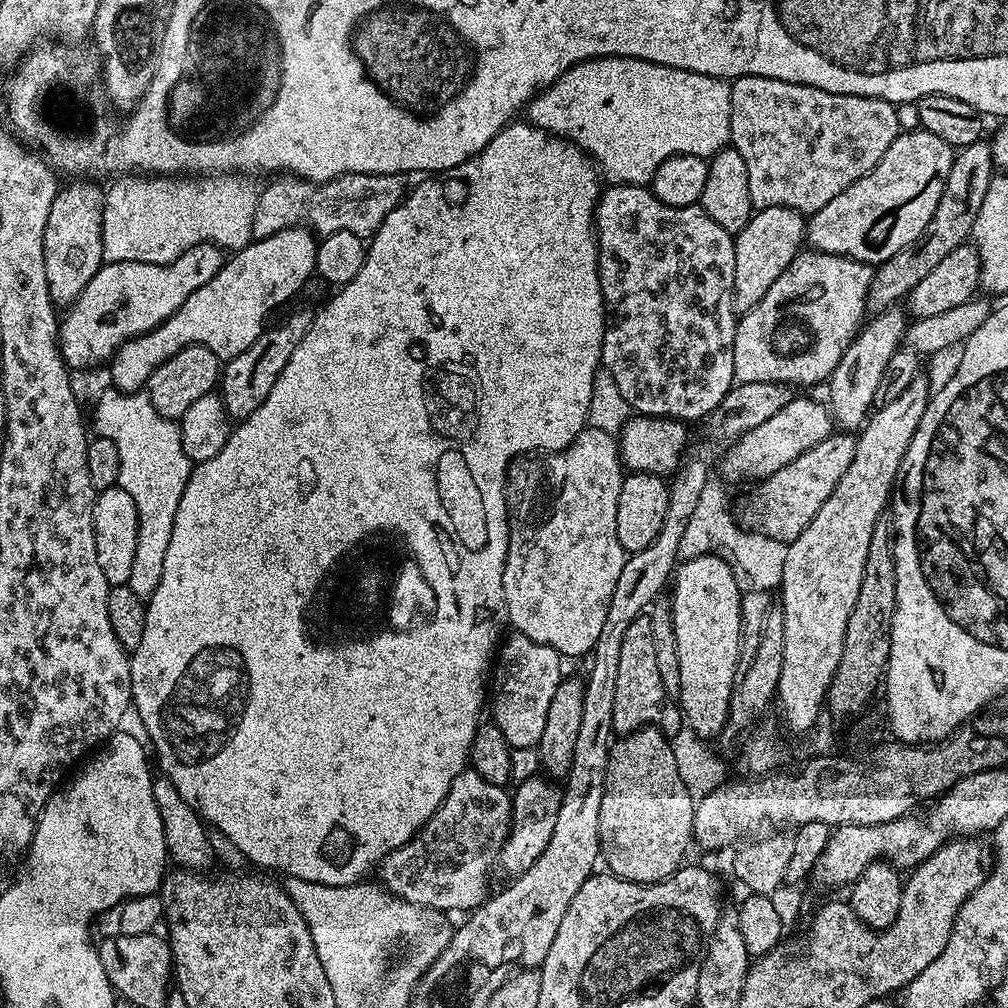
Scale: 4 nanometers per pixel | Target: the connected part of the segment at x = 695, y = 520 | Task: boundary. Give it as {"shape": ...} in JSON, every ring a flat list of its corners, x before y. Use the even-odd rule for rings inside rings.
{"shape":[[712,478,708,481,706,486,700,495,700,499,690,516,686,524,686,531,682,534,682,539,679,543,679,554,681,559,689,560,692,557,705,556,716,551,729,550,729,557,733,560,733,563,739,568,739,571,750,578,751,584,757,591,772,592,780,585,780,579,782,578,782,566,786,566,786,554,788,553,788,545,783,544,780,540,775,540,769,536,762,535,760,532,754,532,744,529,737,522,734,522,734,518,730,512,728,506,728,498,723,486,717,481,716,478]]}

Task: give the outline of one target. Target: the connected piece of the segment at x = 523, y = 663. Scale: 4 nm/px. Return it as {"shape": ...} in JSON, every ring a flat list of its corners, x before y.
{"shape":[[513,631,511,635,505,640,503,637,498,648,498,655,494,660,494,680,496,676,497,688,496,693,493,696,491,693,490,696,491,719,498,726,498,730,502,730,502,735,506,737,506,742,513,750,535,749,542,738,542,729,546,727,546,713,550,711,550,701,554,699,554,694,562,679,562,673,560,673,562,657,550,646,546,646,542,642,534,642,534,638,526,638,517,631]]}

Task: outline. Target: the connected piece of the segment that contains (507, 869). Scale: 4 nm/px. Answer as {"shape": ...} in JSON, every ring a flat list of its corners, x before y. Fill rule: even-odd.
{"shape":[[532,776,529,780,522,781,517,786,516,793,513,791,510,796,512,821,508,827,508,836,500,848,498,861,499,871,504,871,508,878,521,876,526,870,530,870,530,866,534,866,534,862,538,862,542,850,546,850,554,835,554,825,558,823,561,789,557,785,555,788,551,779,540,776]]}

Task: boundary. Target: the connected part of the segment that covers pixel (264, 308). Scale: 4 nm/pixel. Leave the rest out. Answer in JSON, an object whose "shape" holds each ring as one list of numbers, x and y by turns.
{"shape":[[297,226,282,230,278,234,272,234,270,238,253,240,245,248,229,255,225,259,223,268,218,270,218,274,214,274,214,278,210,278,210,282,206,282,206,286,198,286,198,290,194,290,194,294,190,294,190,298,186,298,182,302,182,306,178,306,178,310,169,320,162,322,152,332,143,332,133,340,127,340,117,350,110,361,111,387,115,391,125,394,141,391,147,385,150,374,154,374,154,370,158,366,162,366,162,362,166,362,174,354,178,354,178,350,191,344,201,344,214,350,214,354,224,362,242,354,242,350,246,350,260,337,266,324,264,319,279,304,286,303,308,279,313,279,316,271,317,243,317,237,307,227]]}

